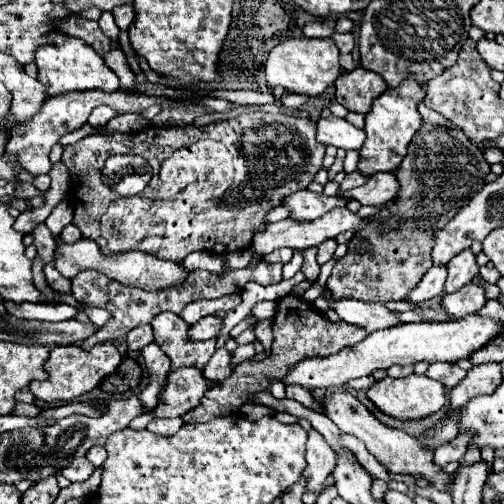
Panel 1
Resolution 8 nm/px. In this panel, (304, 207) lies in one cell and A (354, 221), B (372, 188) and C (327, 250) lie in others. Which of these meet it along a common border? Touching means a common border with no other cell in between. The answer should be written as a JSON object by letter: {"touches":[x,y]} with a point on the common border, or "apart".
{"A":{"touches":[319,217]},"B":{"touches":[343,197]},"C":"apart"}

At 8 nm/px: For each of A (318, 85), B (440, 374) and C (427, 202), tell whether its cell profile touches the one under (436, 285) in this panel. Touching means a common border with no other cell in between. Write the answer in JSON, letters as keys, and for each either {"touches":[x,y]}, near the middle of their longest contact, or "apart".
{"A":"apart","B":"apart","C":{"touches":[419,281]}}

